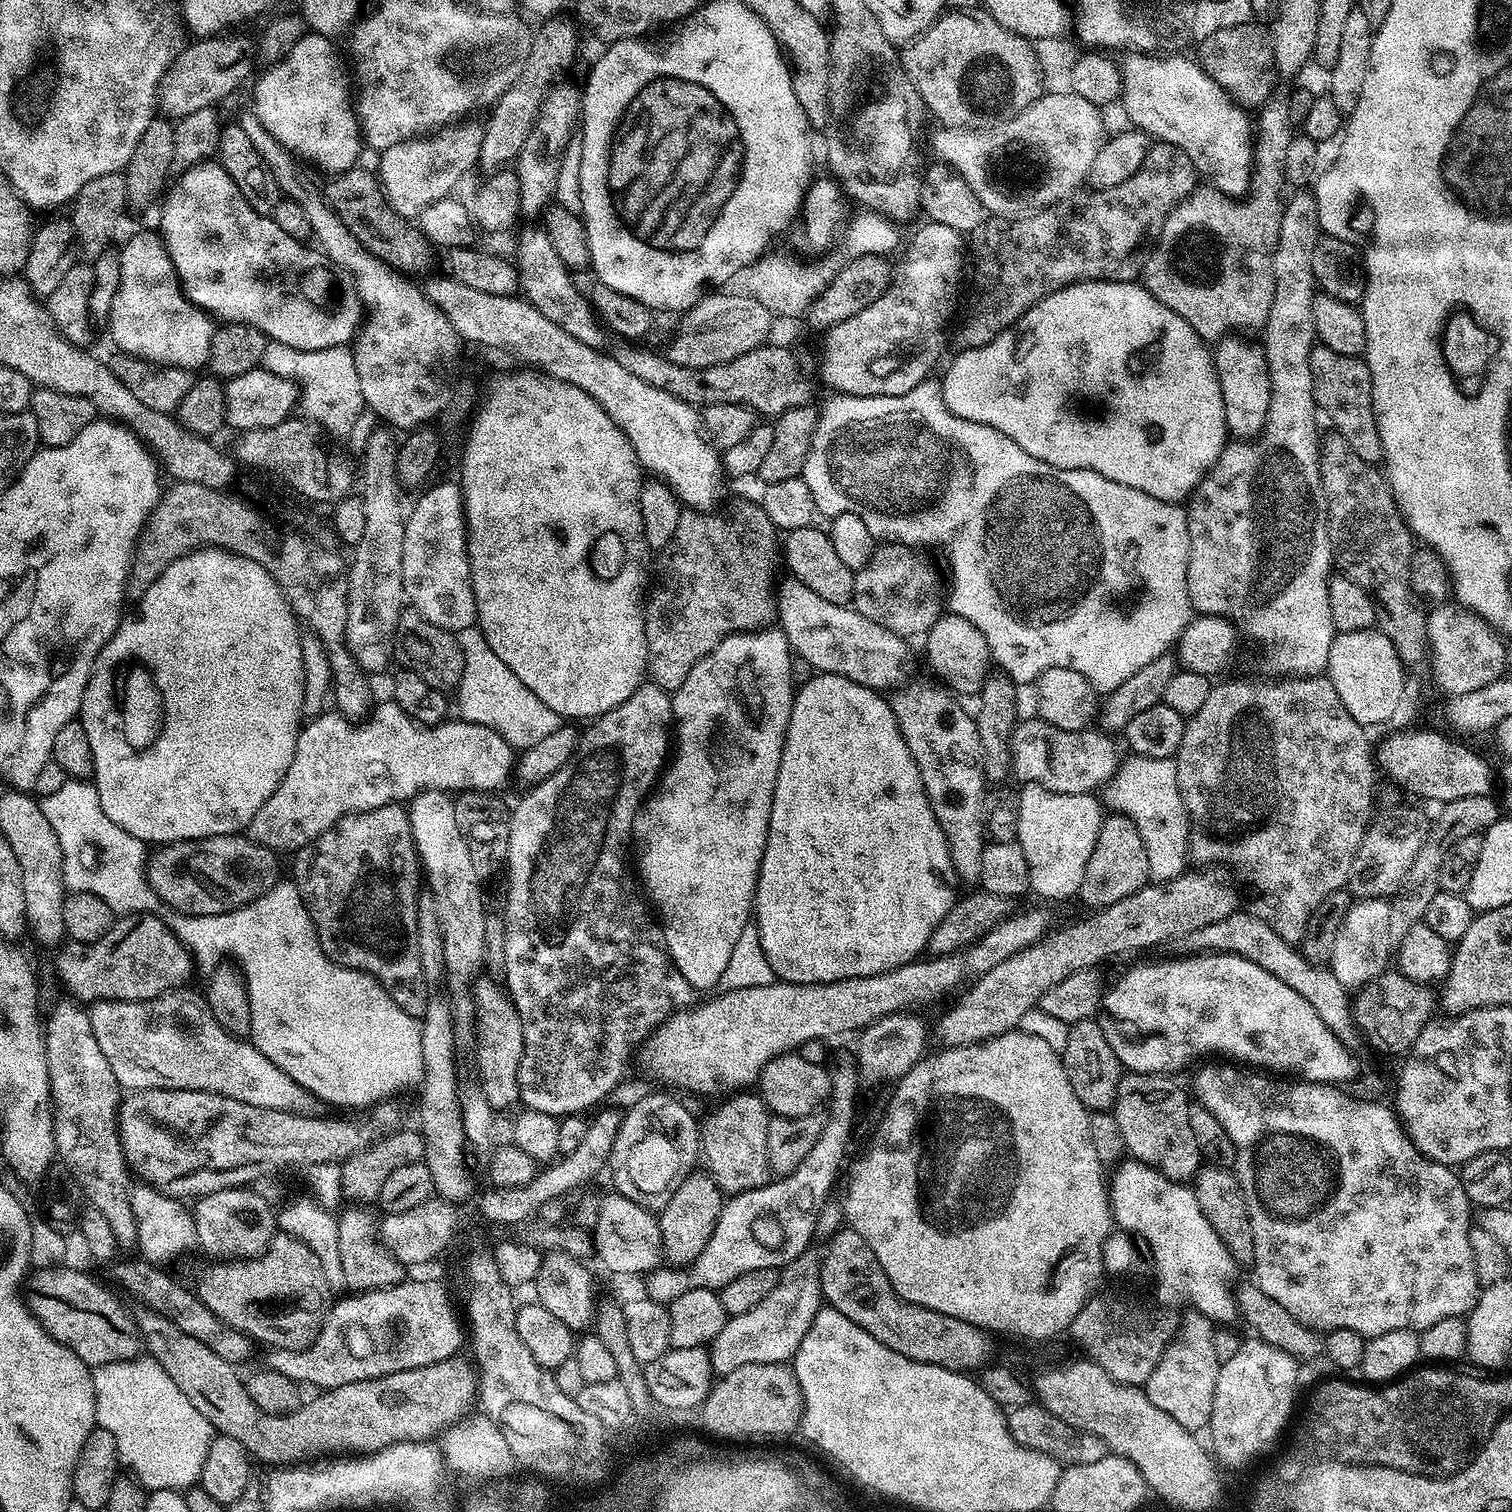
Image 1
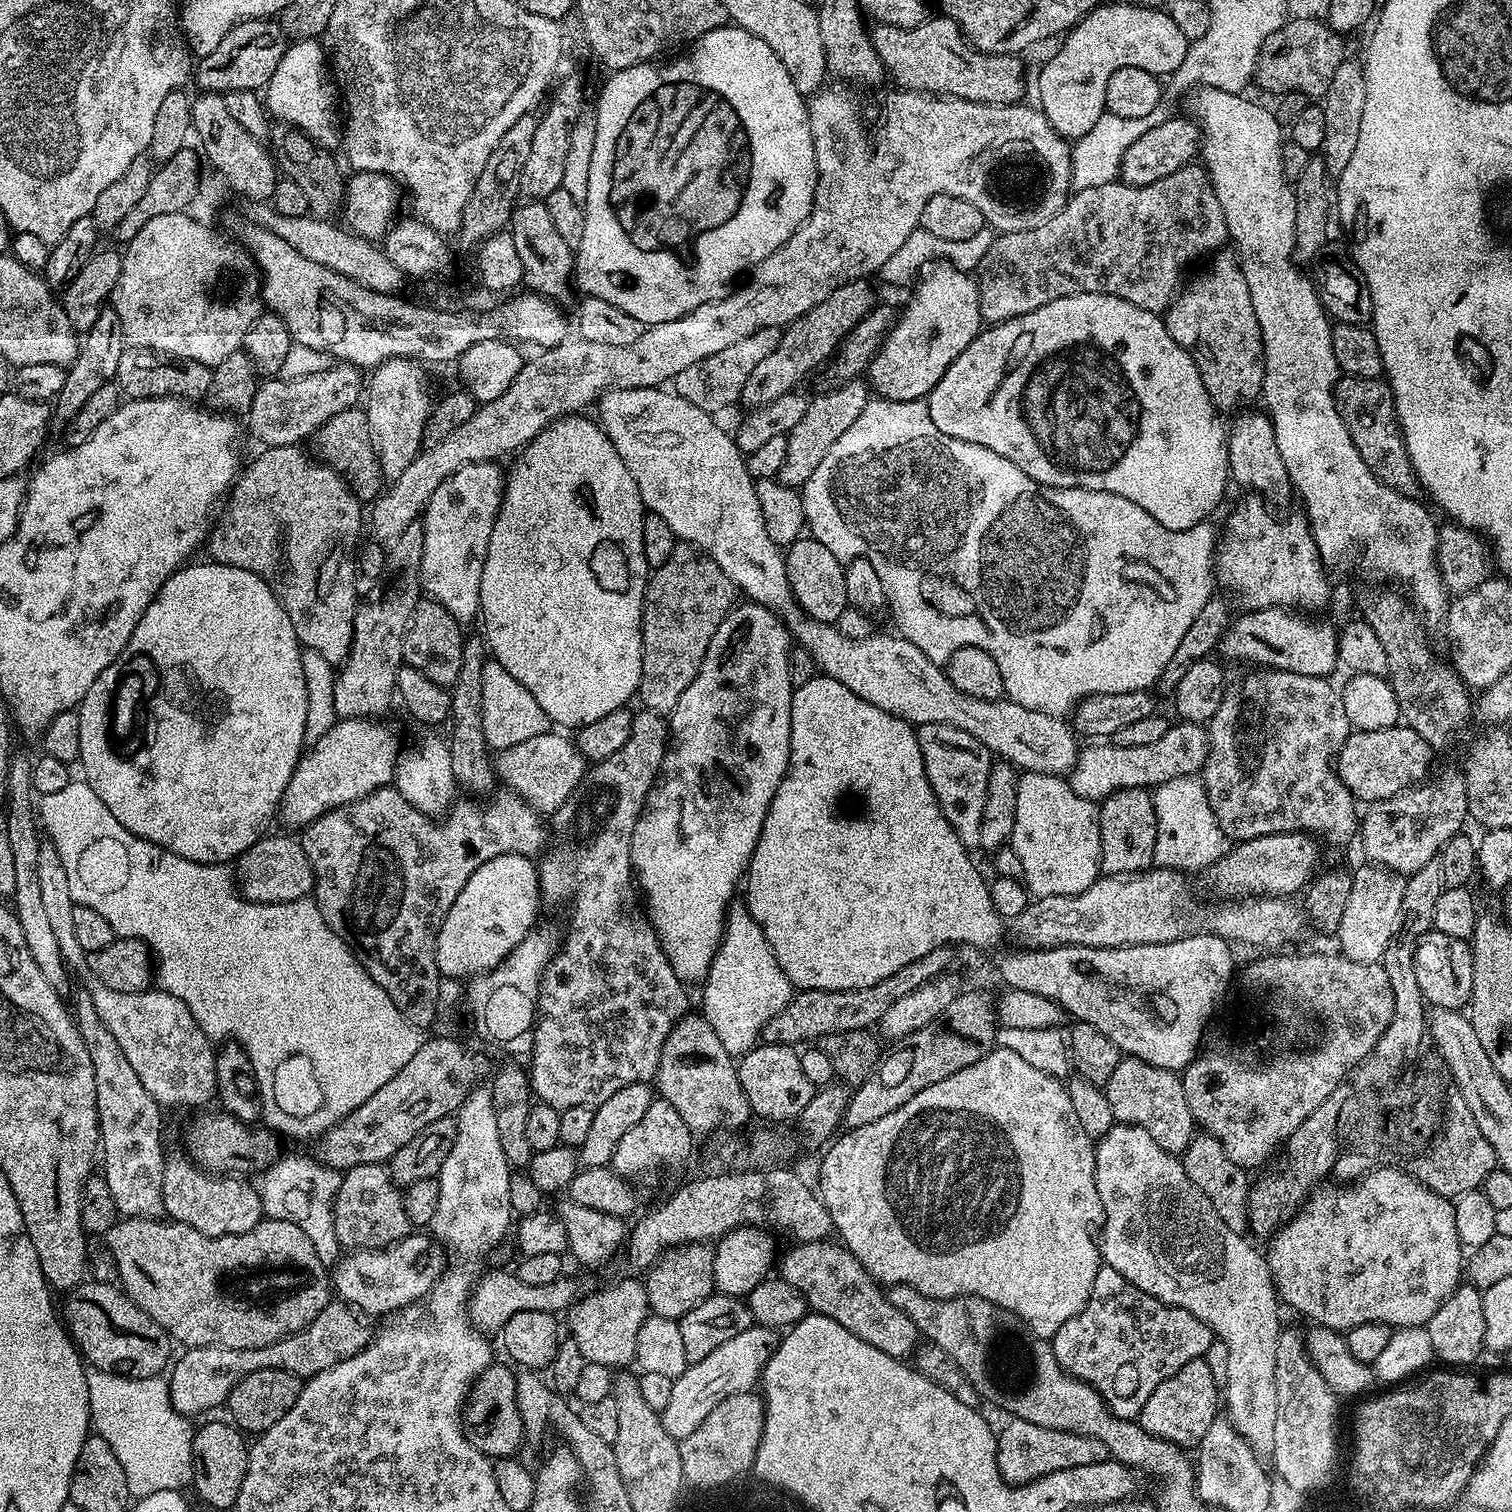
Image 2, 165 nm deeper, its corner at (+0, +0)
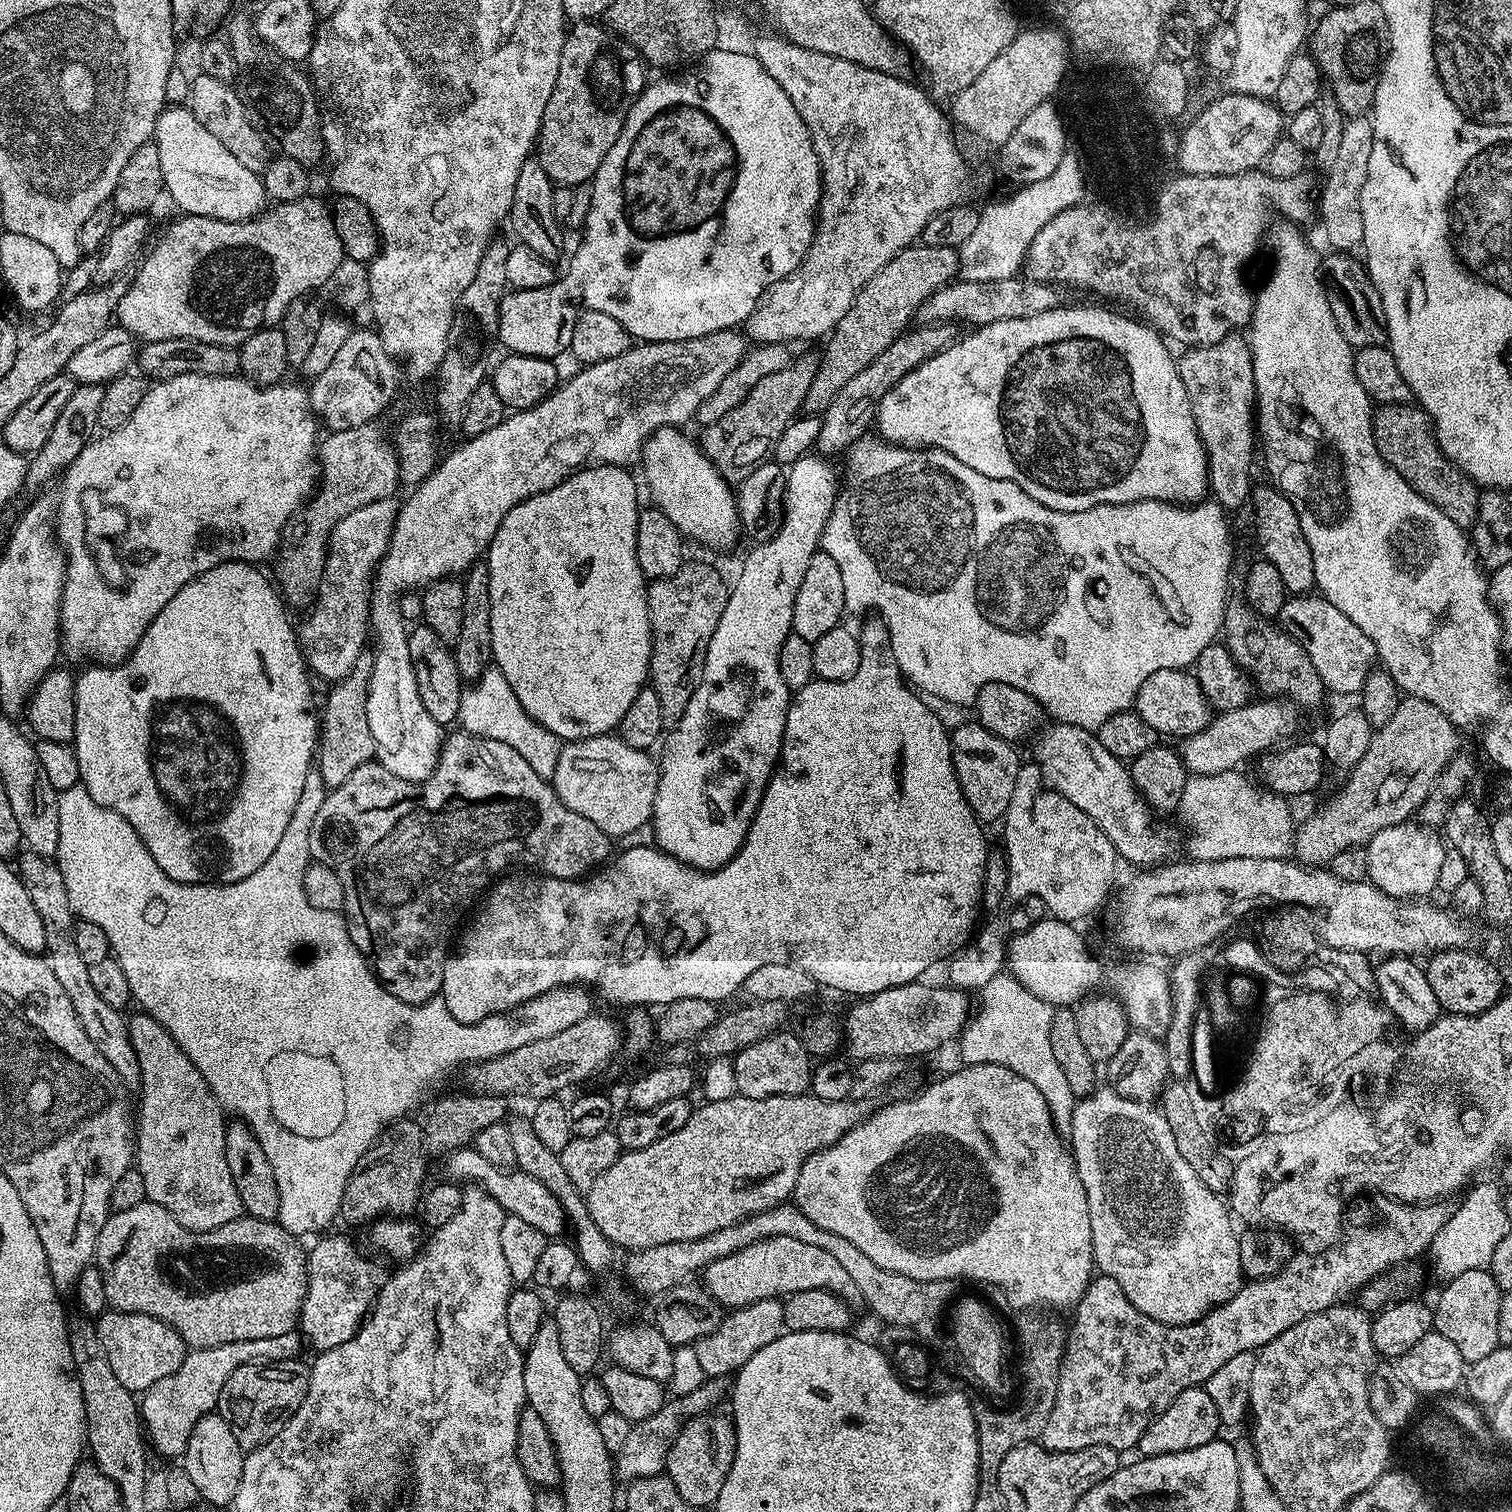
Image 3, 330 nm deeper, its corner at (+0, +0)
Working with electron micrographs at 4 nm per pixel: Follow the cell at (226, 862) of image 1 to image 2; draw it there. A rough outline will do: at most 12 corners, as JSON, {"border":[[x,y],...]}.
{"border":[[261,836],[238,858],[255,904],[311,897],[316,879],[299,839]]}

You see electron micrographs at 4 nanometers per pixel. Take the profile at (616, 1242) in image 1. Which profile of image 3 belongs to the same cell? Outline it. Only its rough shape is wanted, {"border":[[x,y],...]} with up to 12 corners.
{"border":[[472,1146],[448,1153],[449,1181],[483,1188],[543,1236],[565,1235],[558,1198],[538,1178],[490,1166]]}

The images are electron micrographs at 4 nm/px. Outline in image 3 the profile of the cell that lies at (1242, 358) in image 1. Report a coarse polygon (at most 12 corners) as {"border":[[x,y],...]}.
{"border":[[1275,487],[1254,492],[1259,555],[1285,593],[1316,588],[1314,554],[1294,506]]}

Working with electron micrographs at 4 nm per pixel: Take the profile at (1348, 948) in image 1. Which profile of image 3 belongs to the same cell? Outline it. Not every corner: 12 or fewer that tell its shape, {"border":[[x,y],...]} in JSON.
{"border":[[1431,827],[1378,830],[1368,883],[1395,900],[1437,891],[1446,844]]}

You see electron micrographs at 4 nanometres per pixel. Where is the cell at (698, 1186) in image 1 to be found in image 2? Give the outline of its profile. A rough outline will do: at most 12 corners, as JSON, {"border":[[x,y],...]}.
{"border":[[673,1246],[647,1269],[648,1307],[679,1321],[717,1291],[715,1247]]}

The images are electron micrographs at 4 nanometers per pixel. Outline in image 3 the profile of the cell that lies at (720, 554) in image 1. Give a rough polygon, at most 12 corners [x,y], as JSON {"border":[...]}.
{"border":[[684,563],[648,584],[650,687],[675,726],[730,588]]}

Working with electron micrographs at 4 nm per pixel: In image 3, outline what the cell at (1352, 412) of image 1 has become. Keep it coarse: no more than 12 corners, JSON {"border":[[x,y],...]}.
{"border":[[1411,403],[1372,413],[1378,454],[1450,522],[1471,529],[1481,489],[1444,457]]}

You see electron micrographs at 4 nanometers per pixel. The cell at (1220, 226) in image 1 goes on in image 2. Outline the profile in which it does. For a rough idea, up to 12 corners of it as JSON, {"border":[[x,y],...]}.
{"border":[[1231,251],[1162,316],[1214,406],[1264,387],[1264,343]]}

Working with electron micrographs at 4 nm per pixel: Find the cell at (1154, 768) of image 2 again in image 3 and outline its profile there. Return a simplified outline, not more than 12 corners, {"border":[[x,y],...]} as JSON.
{"border":[[1260,698],[1221,712],[1178,751],[1193,776],[1239,769],[1291,741],[1301,709]]}

